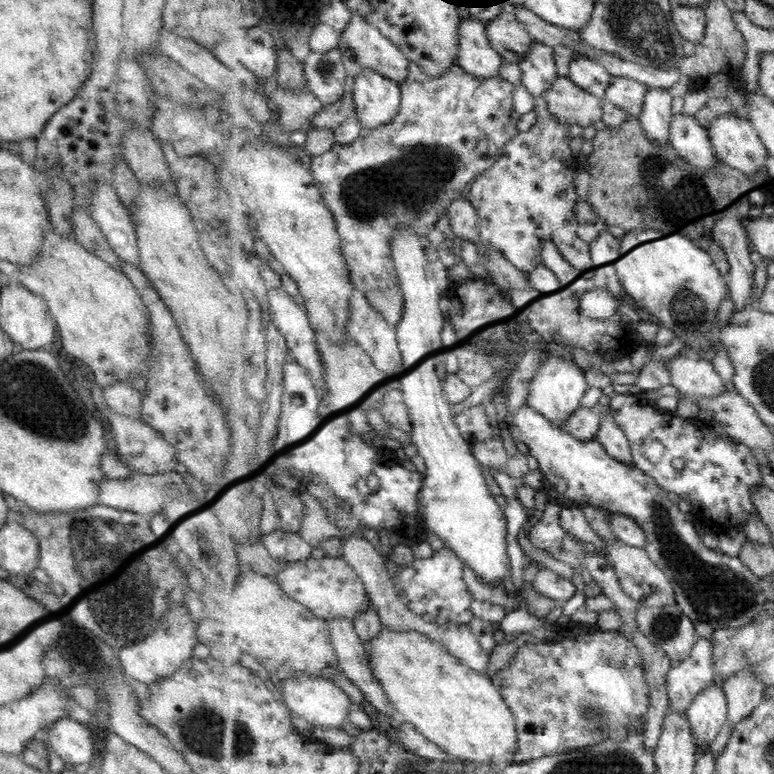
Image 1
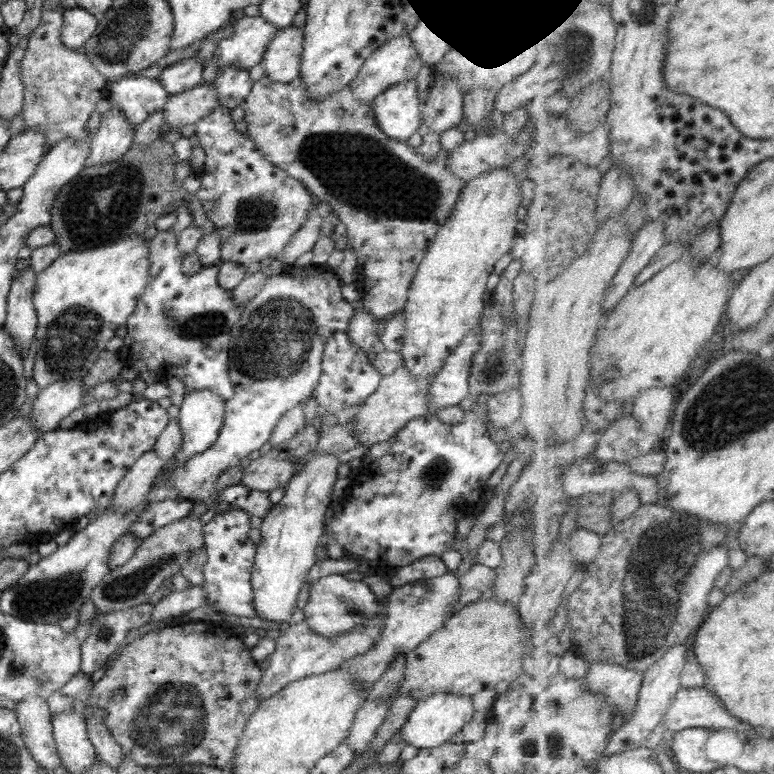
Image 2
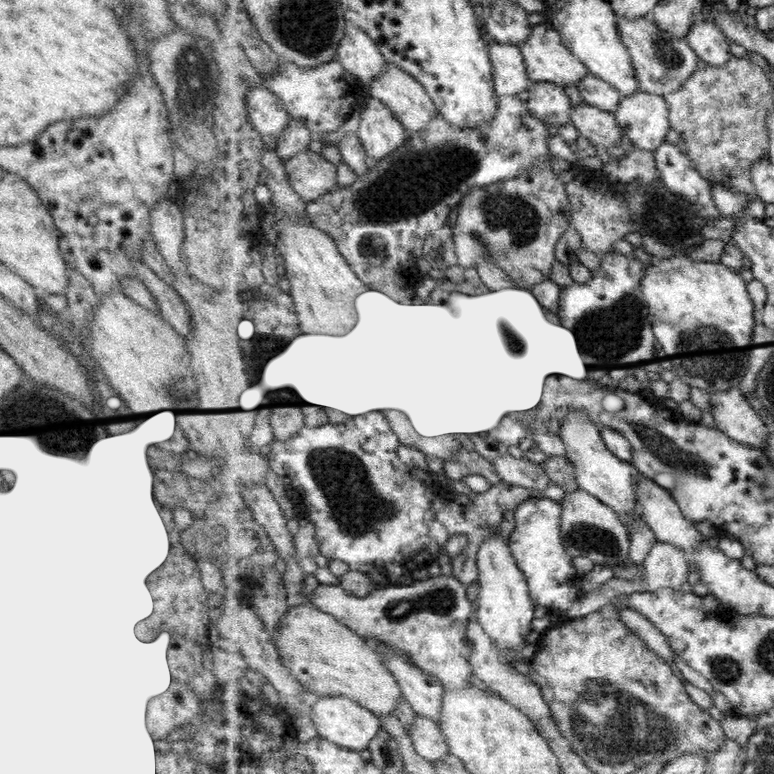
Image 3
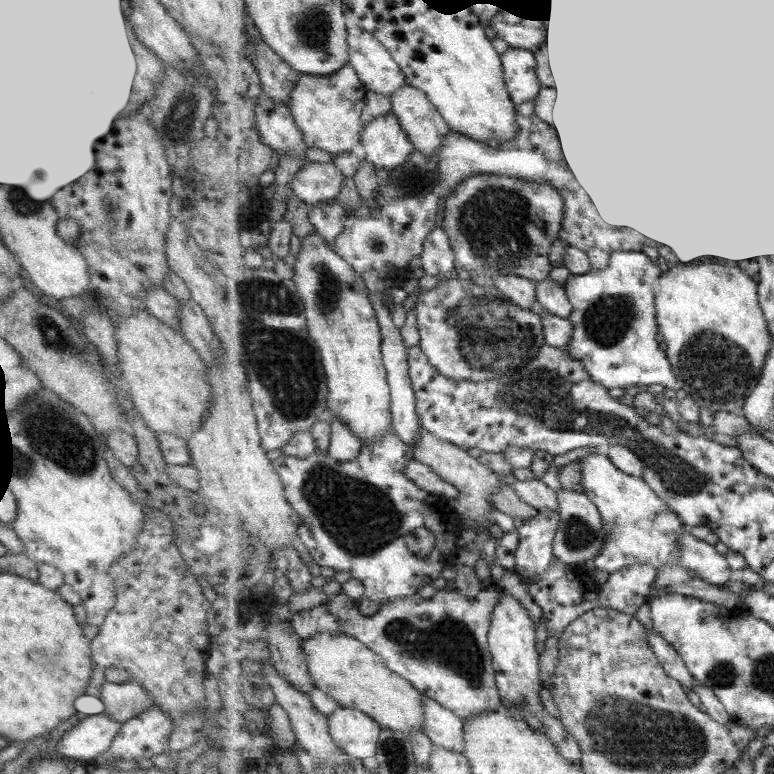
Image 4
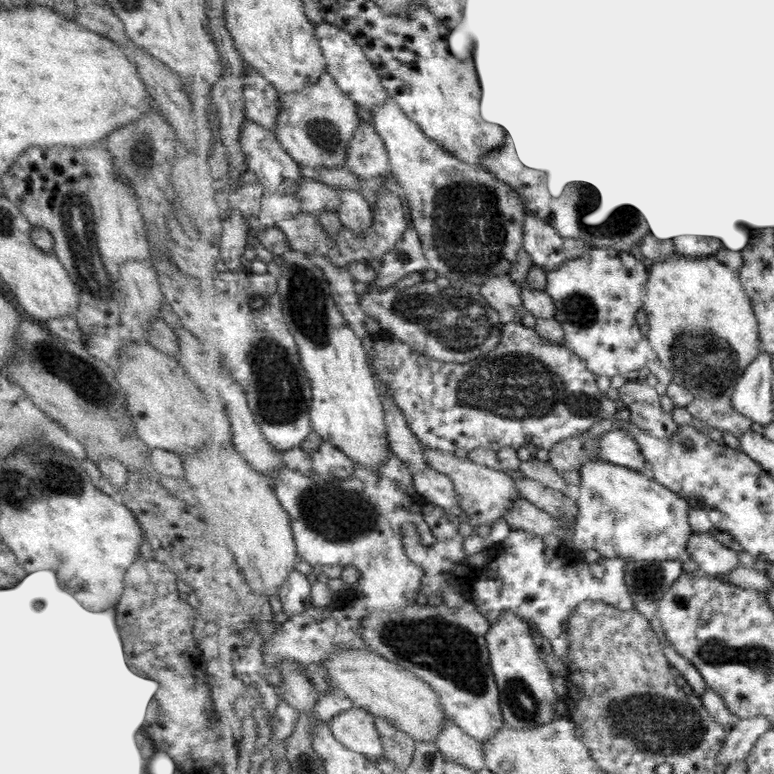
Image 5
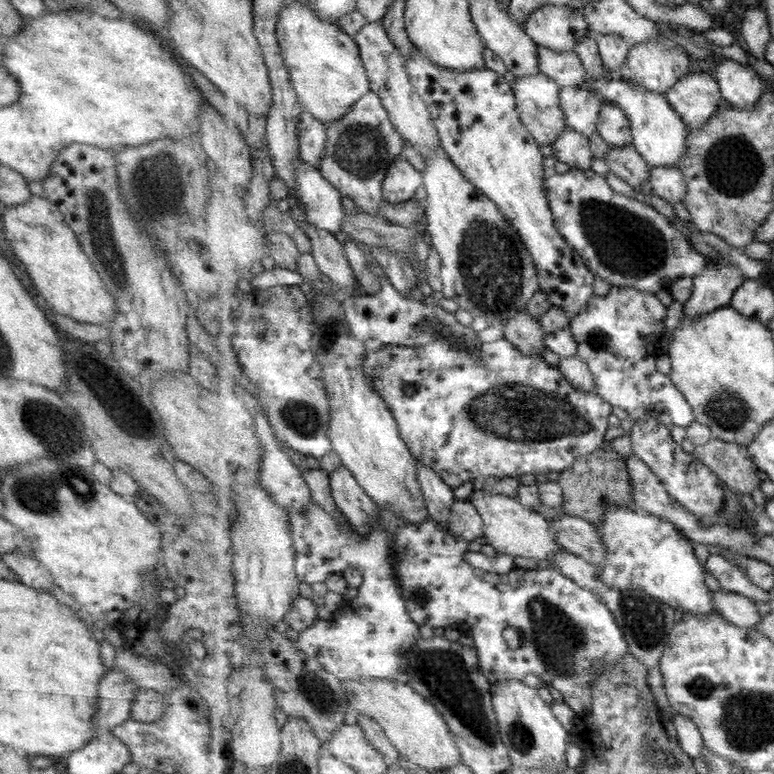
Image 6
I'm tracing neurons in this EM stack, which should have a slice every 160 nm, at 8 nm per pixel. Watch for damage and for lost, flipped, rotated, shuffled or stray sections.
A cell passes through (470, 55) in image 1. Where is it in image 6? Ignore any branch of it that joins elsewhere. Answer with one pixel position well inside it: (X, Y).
(538, 98)

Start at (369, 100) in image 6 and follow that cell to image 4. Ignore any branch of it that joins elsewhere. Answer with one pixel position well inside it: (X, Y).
(328, 109)

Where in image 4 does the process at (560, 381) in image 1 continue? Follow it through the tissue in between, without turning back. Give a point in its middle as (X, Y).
(642, 528)

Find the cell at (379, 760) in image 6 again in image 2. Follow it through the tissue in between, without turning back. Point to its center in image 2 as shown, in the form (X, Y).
(433, 721)

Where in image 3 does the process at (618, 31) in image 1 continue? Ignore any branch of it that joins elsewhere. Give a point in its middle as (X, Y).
(663, 64)

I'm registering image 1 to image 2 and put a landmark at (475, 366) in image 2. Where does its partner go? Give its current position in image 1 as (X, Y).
(304, 376)

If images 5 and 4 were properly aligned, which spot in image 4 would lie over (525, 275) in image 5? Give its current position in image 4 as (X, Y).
(550, 288)

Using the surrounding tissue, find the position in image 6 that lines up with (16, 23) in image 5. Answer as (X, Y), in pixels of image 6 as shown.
(53, 13)

